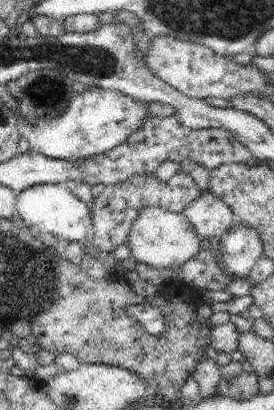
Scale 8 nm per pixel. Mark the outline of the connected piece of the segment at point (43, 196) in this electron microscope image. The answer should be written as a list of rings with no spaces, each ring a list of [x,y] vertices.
[[[60,183],[33,185],[22,190],[16,195],[16,212],[24,227],[37,227],[66,241],[83,242],[89,238],[94,228],[87,204]]]

